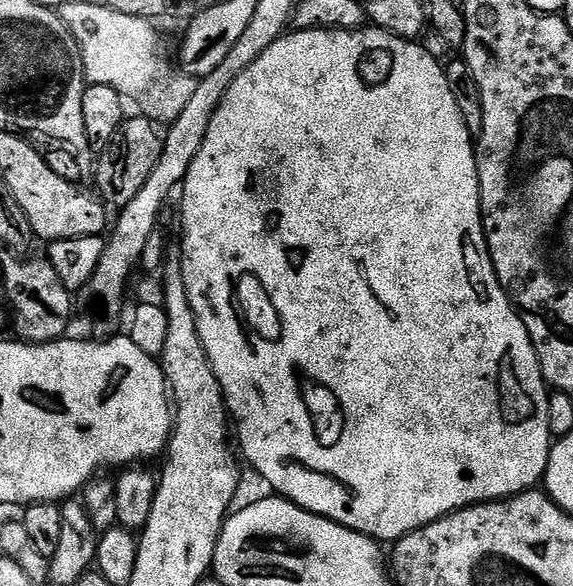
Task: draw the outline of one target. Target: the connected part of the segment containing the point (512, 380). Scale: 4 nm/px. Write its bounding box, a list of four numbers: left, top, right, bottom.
[181,25,553,545]

